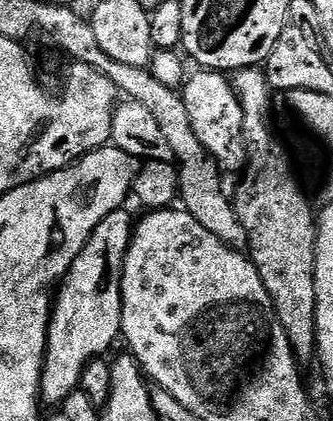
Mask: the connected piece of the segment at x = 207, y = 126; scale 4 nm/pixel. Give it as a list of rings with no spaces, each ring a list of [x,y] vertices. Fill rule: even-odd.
[[[200,68],[186,78],[181,86],[185,111],[189,111],[189,123],[193,123],[193,131],[197,139],[201,139],[203,146],[210,151],[211,156],[219,162],[220,170],[224,174],[235,173],[247,168],[247,139],[243,124],[245,115],[235,93],[234,84],[227,81],[222,72]]]

